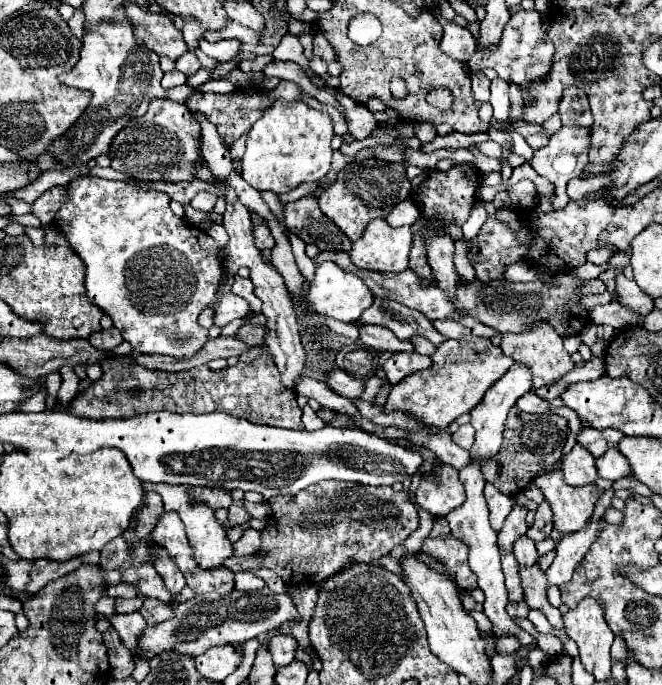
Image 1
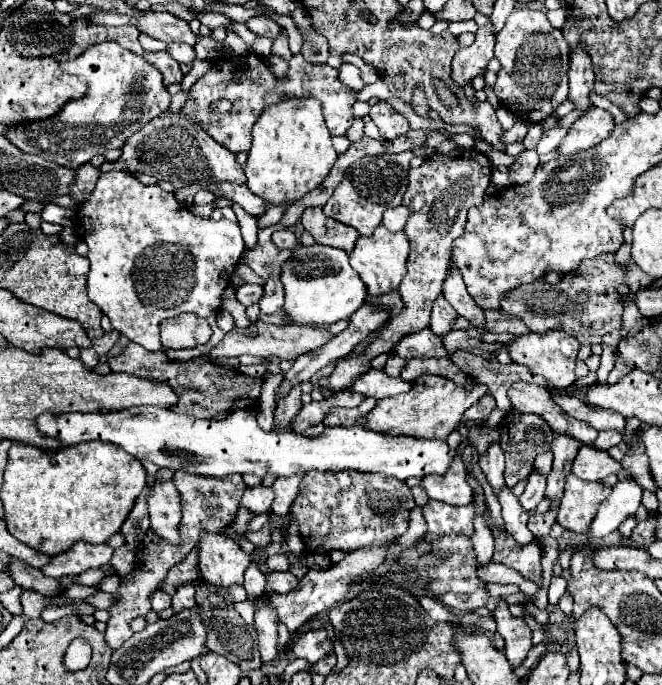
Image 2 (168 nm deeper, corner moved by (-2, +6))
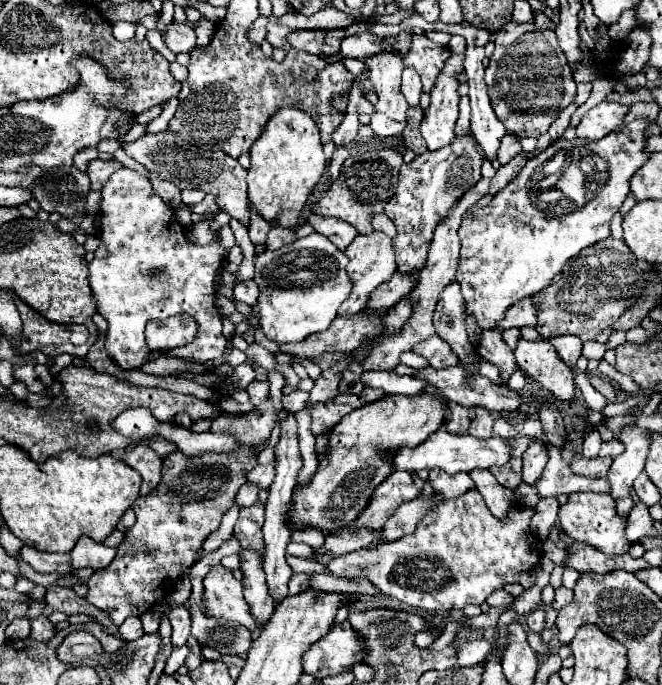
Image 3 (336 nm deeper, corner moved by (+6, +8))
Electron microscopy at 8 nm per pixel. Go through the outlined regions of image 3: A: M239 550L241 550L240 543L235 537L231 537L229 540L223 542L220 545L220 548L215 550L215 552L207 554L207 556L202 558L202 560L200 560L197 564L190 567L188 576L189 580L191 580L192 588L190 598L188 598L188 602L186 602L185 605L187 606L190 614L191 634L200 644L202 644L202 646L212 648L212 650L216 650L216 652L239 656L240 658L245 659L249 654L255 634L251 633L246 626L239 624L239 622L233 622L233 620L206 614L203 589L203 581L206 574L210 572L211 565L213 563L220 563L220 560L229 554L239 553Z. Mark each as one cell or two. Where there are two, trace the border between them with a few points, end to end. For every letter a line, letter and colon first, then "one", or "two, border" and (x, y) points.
A: one

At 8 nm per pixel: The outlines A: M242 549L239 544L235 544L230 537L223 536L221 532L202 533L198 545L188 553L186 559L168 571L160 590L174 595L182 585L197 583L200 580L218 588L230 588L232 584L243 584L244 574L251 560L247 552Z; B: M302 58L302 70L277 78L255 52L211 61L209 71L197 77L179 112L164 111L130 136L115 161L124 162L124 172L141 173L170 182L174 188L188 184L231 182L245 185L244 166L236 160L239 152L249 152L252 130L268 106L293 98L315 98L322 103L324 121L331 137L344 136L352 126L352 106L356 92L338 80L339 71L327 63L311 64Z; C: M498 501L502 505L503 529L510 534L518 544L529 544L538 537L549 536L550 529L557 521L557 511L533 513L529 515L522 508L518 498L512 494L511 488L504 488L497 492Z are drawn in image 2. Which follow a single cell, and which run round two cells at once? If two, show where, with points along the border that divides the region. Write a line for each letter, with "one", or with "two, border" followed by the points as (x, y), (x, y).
A: two, border (198, 544), (198, 562), (200, 579)
B: two, border (180, 113), (191, 117), (211, 137), (234, 154)
C: two, border (529, 515), (526, 526), (535, 538)

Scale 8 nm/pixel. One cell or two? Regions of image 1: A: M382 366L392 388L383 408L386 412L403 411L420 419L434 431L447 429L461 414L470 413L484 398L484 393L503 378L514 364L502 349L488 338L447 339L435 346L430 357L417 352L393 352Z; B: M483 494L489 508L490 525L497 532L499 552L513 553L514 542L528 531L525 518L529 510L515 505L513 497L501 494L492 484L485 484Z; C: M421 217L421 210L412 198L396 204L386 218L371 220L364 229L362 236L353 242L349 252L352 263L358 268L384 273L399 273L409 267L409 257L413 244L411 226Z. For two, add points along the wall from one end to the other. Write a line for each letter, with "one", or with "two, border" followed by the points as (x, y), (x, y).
A: two, border (430, 357), (431, 363), (426, 368), (416, 370), (392, 385)
B: two, border (514, 504), (504, 518), (499, 532)
C: two, border (384, 219), (392, 226), (410, 226)

